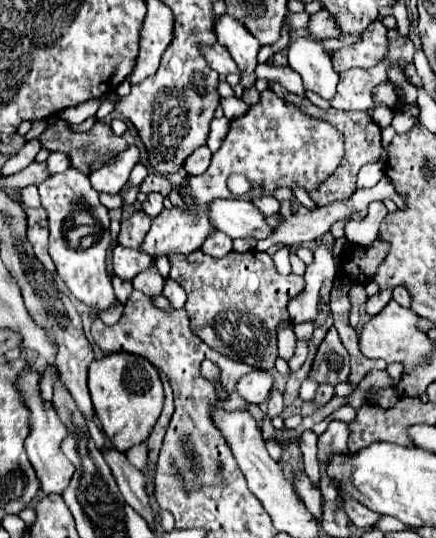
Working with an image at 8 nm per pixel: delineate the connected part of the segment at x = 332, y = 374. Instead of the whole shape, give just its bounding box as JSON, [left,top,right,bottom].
[309,328,349,386]

